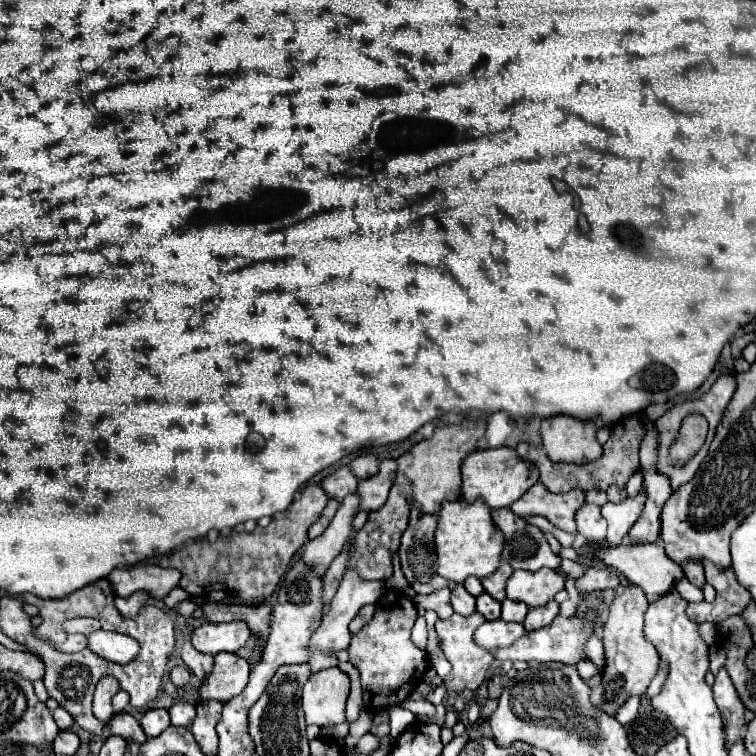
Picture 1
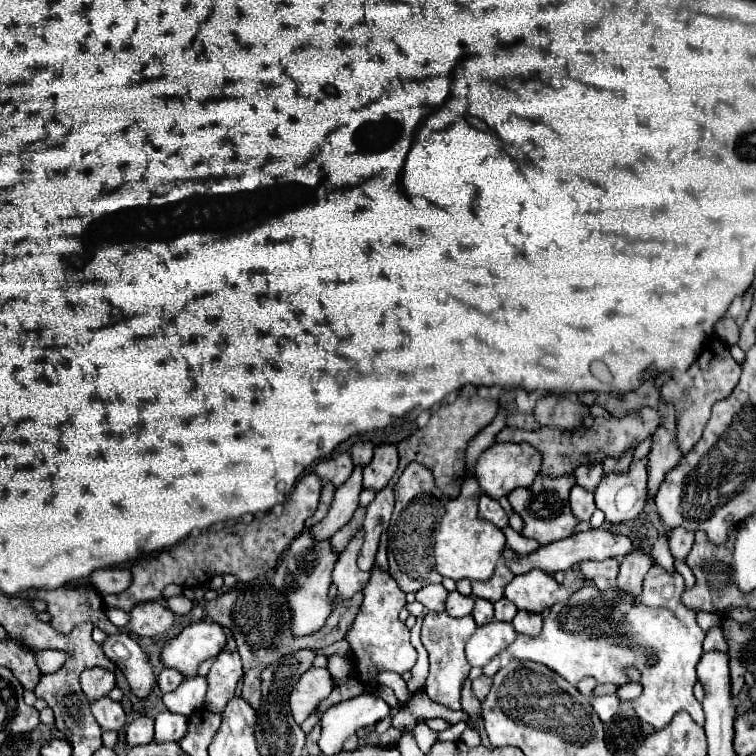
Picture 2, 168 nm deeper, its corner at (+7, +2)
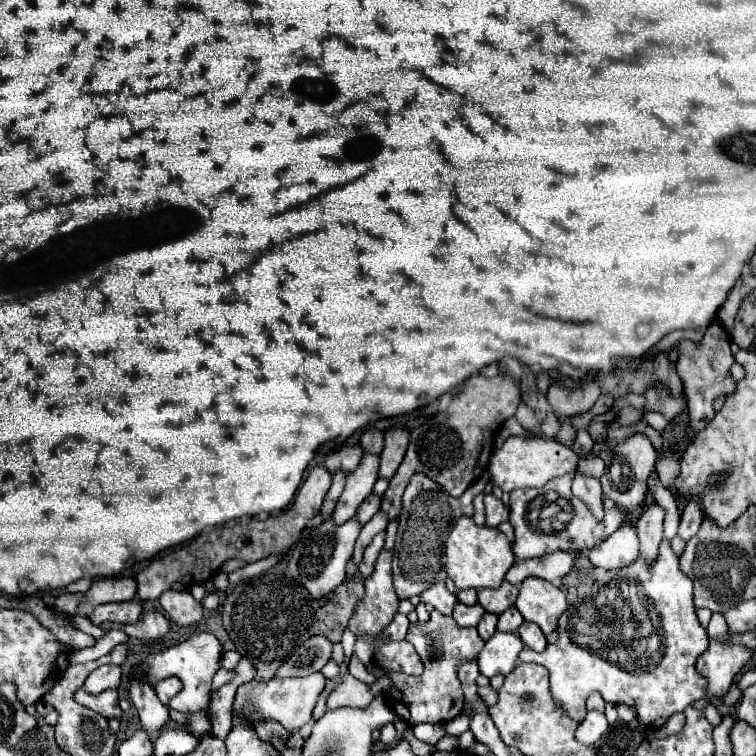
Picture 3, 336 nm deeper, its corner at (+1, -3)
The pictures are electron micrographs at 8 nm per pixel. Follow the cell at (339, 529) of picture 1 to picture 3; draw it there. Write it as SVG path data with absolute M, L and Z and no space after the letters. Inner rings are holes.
M365 454L359 466L347 476L345 490L337 502L337 508L333 512L333 520L337 524L343 524L351 516L355 516L359 504L371 494L377 478L379 478L379 456L377 454Z

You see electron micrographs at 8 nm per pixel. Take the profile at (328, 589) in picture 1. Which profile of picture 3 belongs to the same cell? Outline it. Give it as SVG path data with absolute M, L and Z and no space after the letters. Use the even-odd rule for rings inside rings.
M371 492L371 494L363 500L363 504L359 506L359 512L357 512L357 518L359 518L359 522L361 522L361 524L367 524L367 522L371 520L371 516L375 516L375 514L379 512L381 498L383 498L383 496L379 496L379 494L373 494L373 492Z

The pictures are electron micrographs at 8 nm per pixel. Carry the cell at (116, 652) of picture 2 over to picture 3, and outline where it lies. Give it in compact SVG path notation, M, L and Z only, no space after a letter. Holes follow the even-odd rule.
M131 680L129 694L131 694L131 702L135 704L135 708L139 712L141 730L147 732L151 740L155 740L159 730L163 730L169 722L167 706L161 704L161 700L155 696L153 686L149 686L147 682Z

